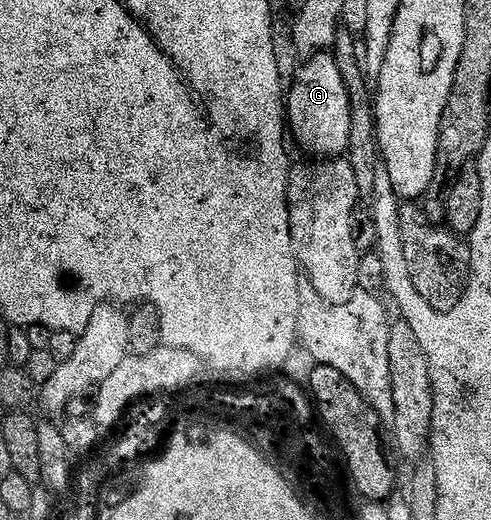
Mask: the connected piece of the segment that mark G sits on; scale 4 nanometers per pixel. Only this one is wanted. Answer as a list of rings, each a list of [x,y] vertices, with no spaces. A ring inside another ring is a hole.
[[[317,53],[310,57],[302,65],[292,84],[286,99],[287,126],[292,139],[294,136],[303,149],[319,154],[318,157],[321,158],[344,155],[350,142],[350,96],[332,53]]]

